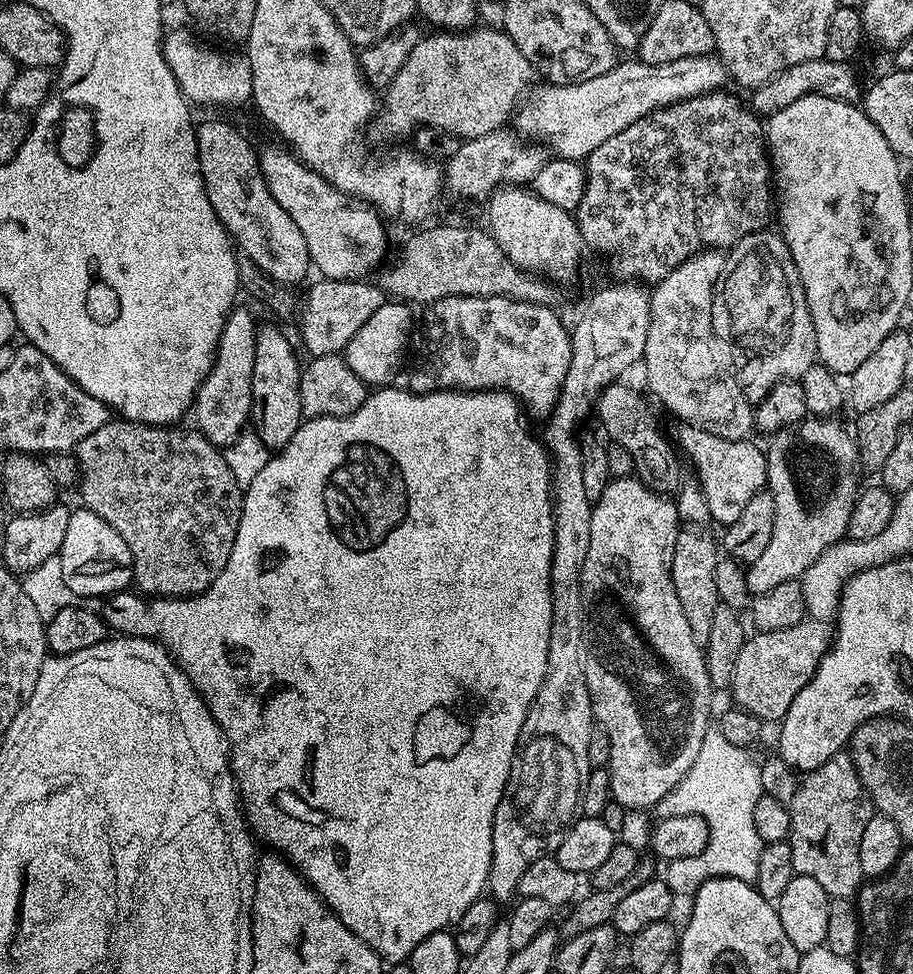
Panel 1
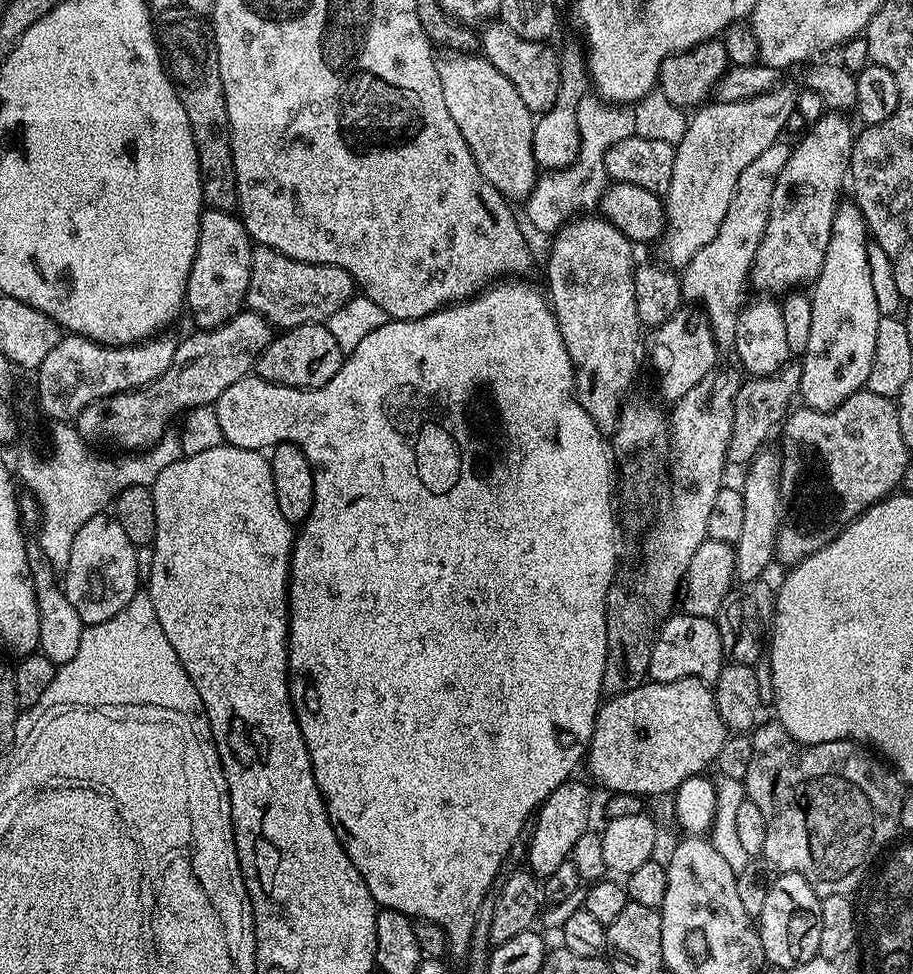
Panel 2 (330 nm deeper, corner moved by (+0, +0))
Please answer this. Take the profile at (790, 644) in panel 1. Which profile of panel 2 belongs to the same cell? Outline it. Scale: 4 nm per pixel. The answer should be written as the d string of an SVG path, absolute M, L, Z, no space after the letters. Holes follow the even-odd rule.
M679 680L678 682L666 682L665 684L657 684L655 682L645 682L639 684L636 688L626 690L622 694L605 699L600 706L600 712L596 716L596 725L592 731L592 741L588 743L586 753L586 768L592 771L592 776L601 784L602 787L608 788L609 793L629 792L643 798L649 796L664 796L675 793L682 782L686 782L691 776L701 775L705 771L704 767L715 765L718 750L722 750L724 741L728 739L730 733L725 728L722 718L718 714L718 706L713 689L702 680Z

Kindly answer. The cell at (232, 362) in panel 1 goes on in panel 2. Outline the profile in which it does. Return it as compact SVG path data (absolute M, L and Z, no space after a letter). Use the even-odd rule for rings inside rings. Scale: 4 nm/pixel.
M208 208L200 214L200 233L198 234L198 250L194 254L194 266L188 279L188 295L186 312L192 315L195 327L200 330L217 328L234 319L245 307L250 286L250 266L254 241L244 228L239 215L223 212L217 208Z

